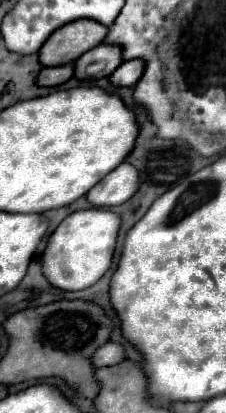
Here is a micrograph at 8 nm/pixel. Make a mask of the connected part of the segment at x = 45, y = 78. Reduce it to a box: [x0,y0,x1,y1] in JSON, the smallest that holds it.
[38,65,74,87]

